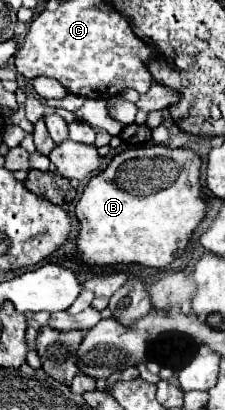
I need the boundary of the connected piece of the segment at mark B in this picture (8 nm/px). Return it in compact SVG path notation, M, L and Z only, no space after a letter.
M149 145L139 149L127 149L115 155L107 169L107 179L95 175L83 189L79 203L75 205L75 217L79 221L77 253L91 267L139 263L145 267L165 267L187 247L191 233L205 217L207 205L199 187L201 159L191 149L169 149L165 145Z

